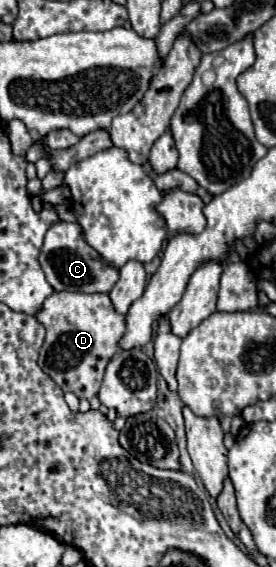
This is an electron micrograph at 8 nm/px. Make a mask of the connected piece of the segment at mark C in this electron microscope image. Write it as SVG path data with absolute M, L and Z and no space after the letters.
M54 222L46 236L44 236L44 244L38 256L38 262L46 274L48 284L56 290L74 290L74 292L110 292L110 288L116 284L118 278L118 270L108 270L108 266L104 266L104 262L100 262L100 254L96 254L96 250L92 250L82 238L80 238L80 226L76 226L76 222Z

